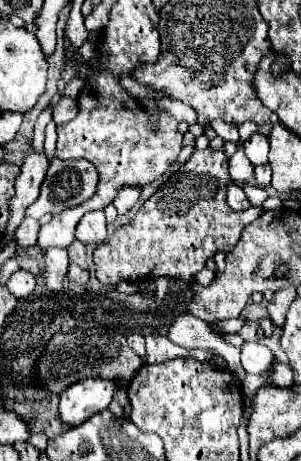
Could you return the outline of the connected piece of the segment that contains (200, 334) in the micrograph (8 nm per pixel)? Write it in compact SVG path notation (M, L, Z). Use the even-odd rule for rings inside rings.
M188 314L182 322L174 322L170 326L168 338L174 344L184 346L184 348L208 348L208 350L214 350L218 356L222 356L228 362L230 372L234 372L238 376L244 376L244 370L242 370L242 364L240 364L240 358L238 358L238 348L230 346L218 334L214 334L204 320Z

